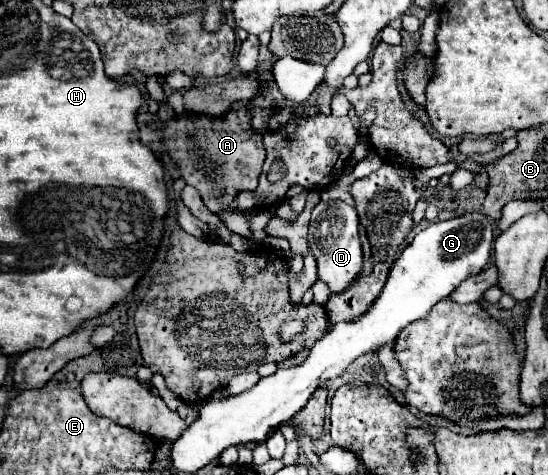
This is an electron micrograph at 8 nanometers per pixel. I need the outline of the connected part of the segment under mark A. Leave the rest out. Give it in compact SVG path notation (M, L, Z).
M248 102L232 104L232 108L220 118L184 112L182 116L174 116L168 124L160 124L164 148L180 166L186 184L194 186L200 192L210 212L220 212L224 208L232 210L232 198L242 192L242 186L258 186L266 150L262 146L262 136L252 128L248 130Z

